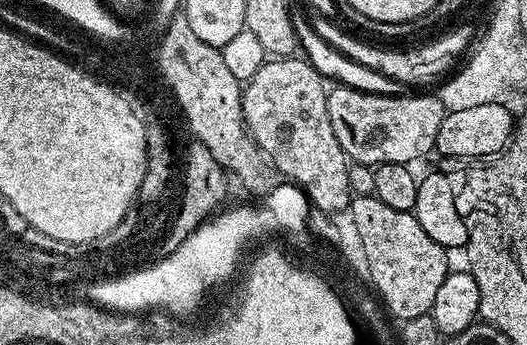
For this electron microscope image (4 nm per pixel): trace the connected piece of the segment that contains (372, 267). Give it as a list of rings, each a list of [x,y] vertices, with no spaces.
[[[375,194],[355,196],[350,212],[366,249],[366,274],[372,278],[375,294],[386,311],[388,306],[398,321],[431,312],[434,297],[450,270],[449,252],[418,225],[413,212],[390,209]]]

